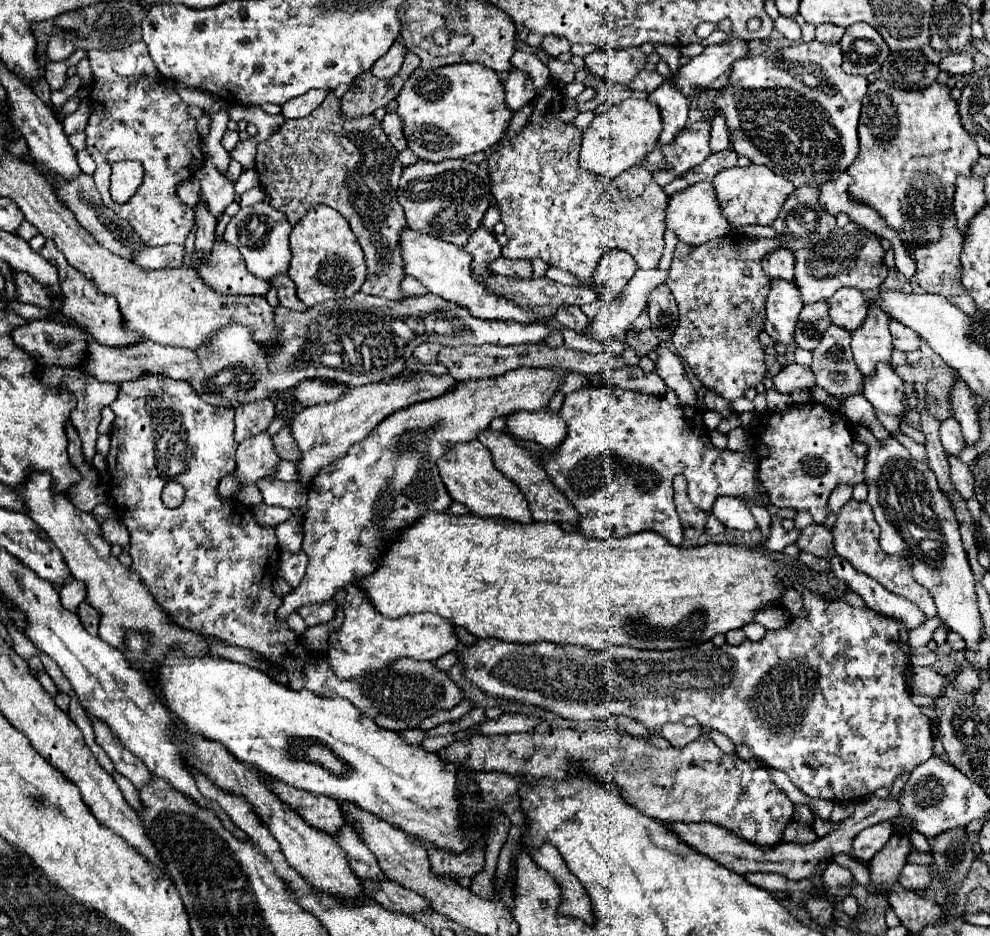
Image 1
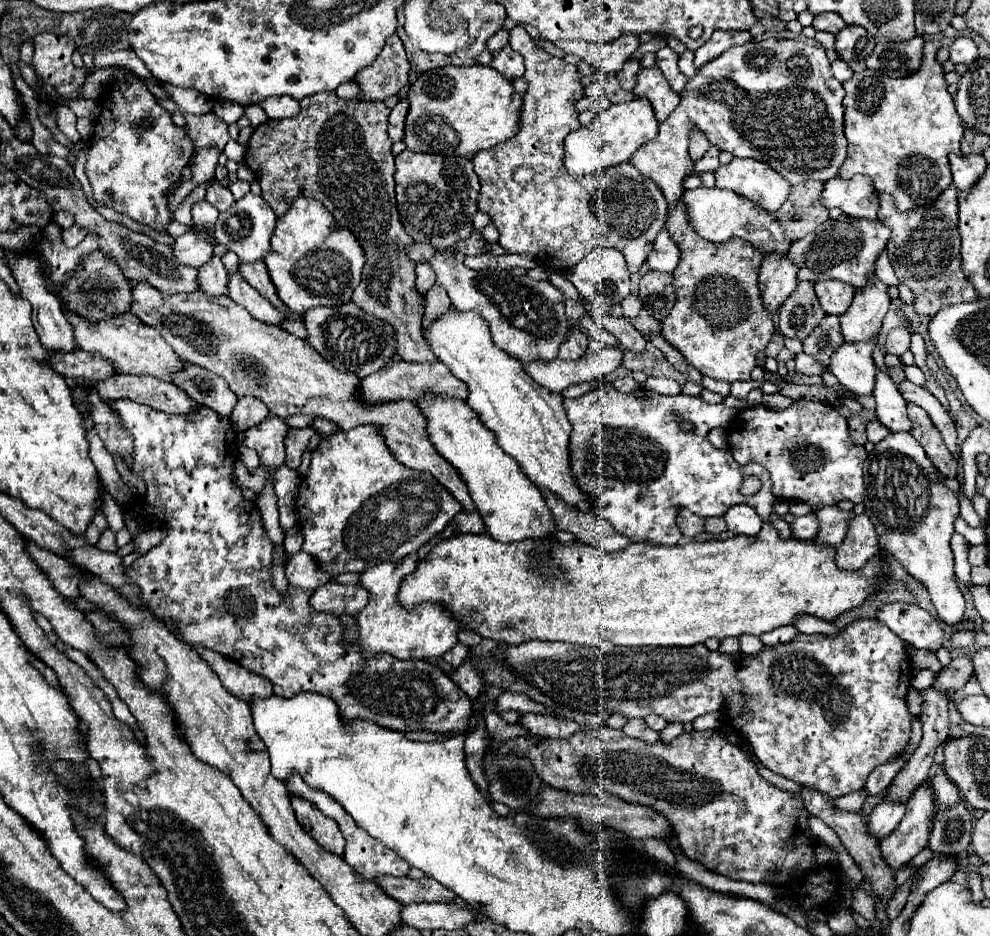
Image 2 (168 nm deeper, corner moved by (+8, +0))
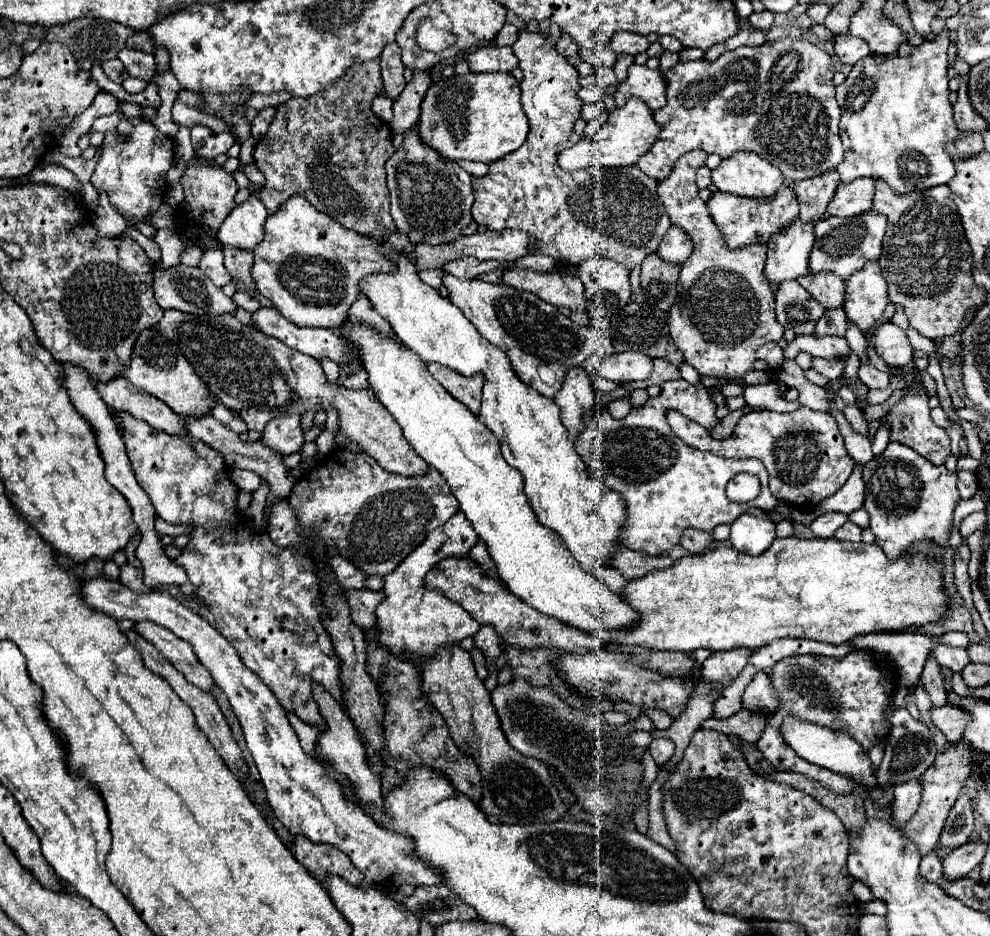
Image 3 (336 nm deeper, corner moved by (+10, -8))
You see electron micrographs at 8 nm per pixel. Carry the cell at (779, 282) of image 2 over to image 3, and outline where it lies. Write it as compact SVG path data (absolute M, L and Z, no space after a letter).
M798 220L778 236L768 240L768 260L764 276L770 284L798 280L808 272L808 254L814 244L814 228L802 228Z

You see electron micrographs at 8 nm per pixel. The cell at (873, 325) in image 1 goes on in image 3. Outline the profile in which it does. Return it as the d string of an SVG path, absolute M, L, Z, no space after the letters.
M878 262L866 264L866 268L854 272L850 280L846 280L846 302L844 312L848 320L866 332L874 326L876 320L882 318L888 306L888 286L880 272Z

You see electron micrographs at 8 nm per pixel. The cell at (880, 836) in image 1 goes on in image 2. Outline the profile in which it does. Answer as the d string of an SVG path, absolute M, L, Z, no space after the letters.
M882 800L880 804L876 804L874 812L870 814L870 822L868 828L876 838L884 838L888 836L904 818L906 812L906 804L902 802L892 802L892 800Z

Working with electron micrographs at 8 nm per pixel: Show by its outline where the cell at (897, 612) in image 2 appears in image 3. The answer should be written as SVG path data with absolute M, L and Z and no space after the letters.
M942 642L930 650L928 658L934 658L940 666L946 666L952 672L962 672L962 668L970 662L968 652L964 648L954 648L954 646L948 646Z

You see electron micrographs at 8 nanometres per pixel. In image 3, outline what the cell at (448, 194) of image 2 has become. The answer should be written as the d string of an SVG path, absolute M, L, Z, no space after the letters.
M416 130L404 134L402 148L386 162L390 214L396 228L414 244L446 244L458 240L462 230L472 222L472 174L458 162L450 162L430 146L418 140Z

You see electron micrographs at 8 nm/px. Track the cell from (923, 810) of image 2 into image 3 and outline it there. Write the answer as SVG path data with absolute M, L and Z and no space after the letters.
M964 740L952 744L944 754L938 754L938 758L934 760L934 764L922 774L920 778L920 786L922 786L922 802L918 806L918 812L910 818L910 822L906 822L906 826L902 828L902 834L918 844L918 852L922 856L926 856L928 852L932 852L938 844L938 836L942 830L942 824L946 822L946 816L950 812L950 808L954 806L954 800L960 794L960 788L964 786L964 782L970 776L970 768L974 766L974 762L970 760L970 750L972 746L966 744Z

